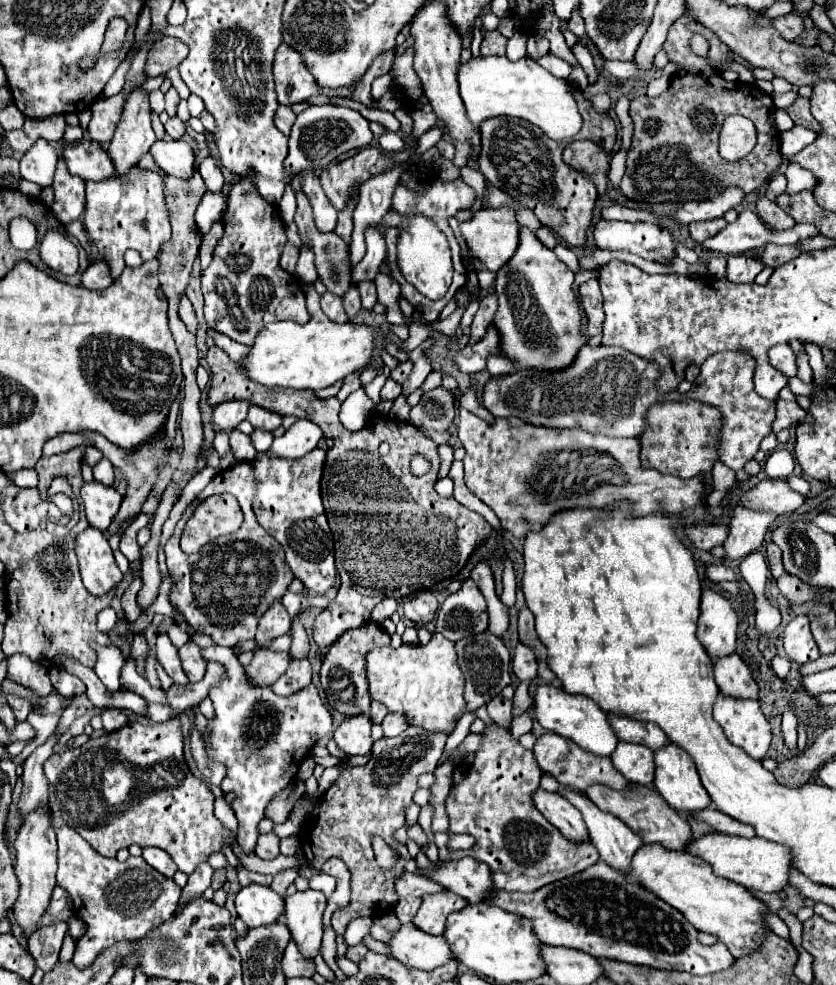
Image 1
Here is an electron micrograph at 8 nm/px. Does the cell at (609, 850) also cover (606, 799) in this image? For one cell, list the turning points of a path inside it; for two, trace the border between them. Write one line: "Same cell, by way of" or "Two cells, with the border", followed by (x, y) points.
Two cells, with the border (585, 795), (600, 810), (609, 812), (612, 816), (616, 816), (616, 818), (624, 822), (645, 843)

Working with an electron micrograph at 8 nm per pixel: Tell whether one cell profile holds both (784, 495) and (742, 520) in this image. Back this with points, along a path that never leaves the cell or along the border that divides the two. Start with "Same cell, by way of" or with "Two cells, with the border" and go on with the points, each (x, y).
Two cells, with the border (736, 504), (744, 505), (747, 506), (749, 509), (754, 510), (771, 510), (773, 513), (776, 513), (781, 517)

